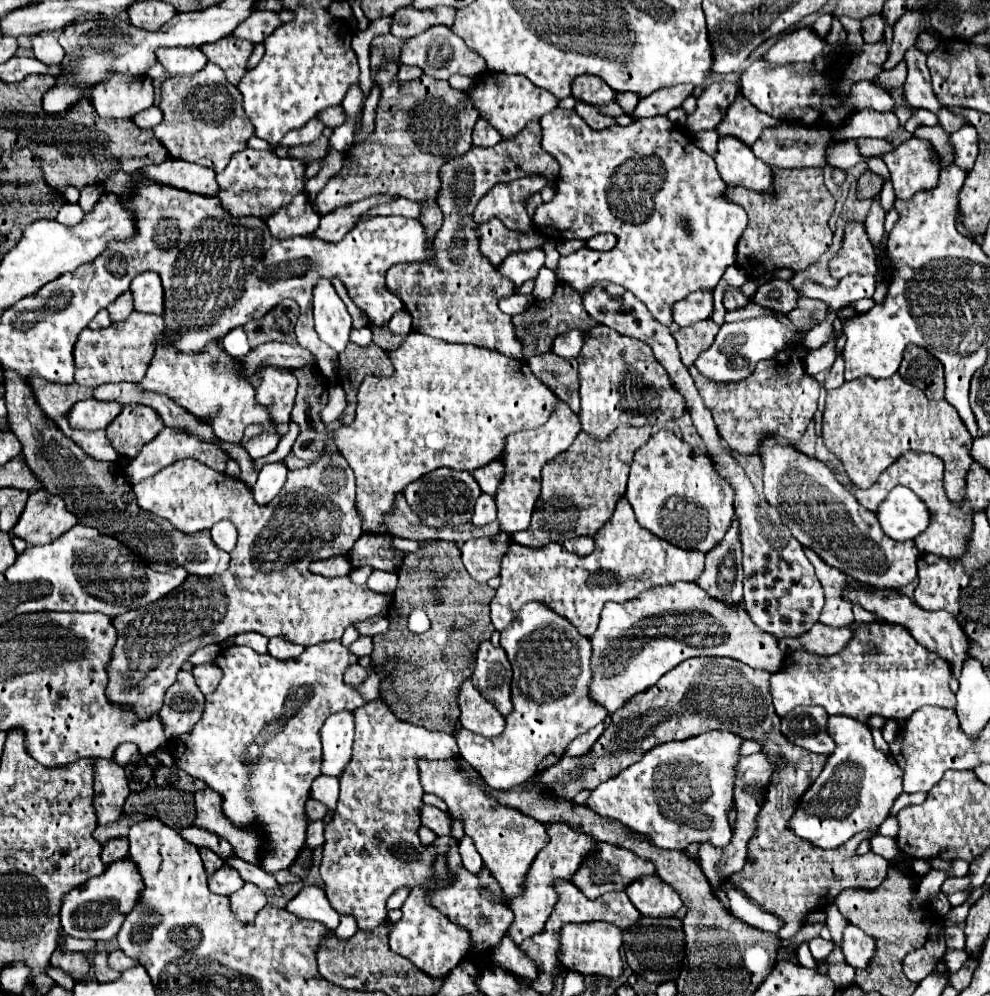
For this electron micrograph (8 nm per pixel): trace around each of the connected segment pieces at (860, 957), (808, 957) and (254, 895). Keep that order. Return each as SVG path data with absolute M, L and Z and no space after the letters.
M848 924L846 930L844 930L842 952L844 952L846 962L852 968L864 970L870 964L874 952L876 952L876 940L870 934L862 932L858 926Z
M800 944L800 948L798 948L798 962L800 962L802 966L808 966L808 968L818 968L814 956L812 956L810 950L808 950L808 944Z
M246 882L238 892L234 892L234 894L230 896L230 904L232 904L234 916L236 916L240 922L248 924L248 922L252 922L252 920L256 918L256 914L266 906L266 896L264 896L264 892L262 892L258 886Z

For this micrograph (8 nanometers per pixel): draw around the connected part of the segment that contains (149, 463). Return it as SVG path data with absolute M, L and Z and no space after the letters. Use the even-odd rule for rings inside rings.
M164 428L164 430L162 430L152 442L148 442L148 444L140 450L140 454L126 466L126 480L128 480L130 484L136 484L136 482L140 482L140 480L152 478L152 476L158 474L162 468L166 468L168 464L172 464L172 462L176 462L176 460L182 460L182 458L194 458L194 460L198 460L198 462L202 462L202 464L206 464L206 466L210 466L210 468L214 468L214 470L218 470L218 472L224 472L226 460L228 460L226 452L222 452L218 444L198 440L196 436L190 436L188 432L178 432L178 430L174 430L174 428Z

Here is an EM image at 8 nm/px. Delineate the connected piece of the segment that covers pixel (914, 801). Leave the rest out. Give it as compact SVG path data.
M903 792L895 801L893 807L890 810L889 817L896 816L897 813L907 805L919 805L926 799L927 793L918 792L914 794L907 794Z

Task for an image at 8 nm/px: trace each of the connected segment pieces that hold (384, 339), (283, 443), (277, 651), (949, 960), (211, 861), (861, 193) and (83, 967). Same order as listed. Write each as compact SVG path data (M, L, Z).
M382 326L382 328L370 328L372 334L374 334L374 342L384 348L384 350L394 350L394 346L400 344L400 336L394 336L392 332L388 332L388 326Z
M290 422L289 431L281 438L276 451L265 457L254 460L254 467L256 471L259 472L263 466L268 463L283 461L291 452L292 446L298 437L298 434L298 425L294 424L294 422Z
M274 636L274 638L270 638L270 642L268 642L268 652L270 652L272 656L280 658L280 660L294 658L294 656L302 654L302 650L304 650L304 646L294 644L294 642L286 640L284 636Z
M946 950L943 961L946 964L950 974L956 973L962 967L963 963L970 958L969 954L963 950Z
M202 848L202 850L200 850L200 856L202 856L202 860L204 860L204 868L206 868L208 876L212 876L212 874L214 874L216 870L220 870L222 864L224 864L224 860L222 860L216 852L212 852L212 850L208 850L208 848Z
M866 170L858 180L858 192L856 192L858 198L862 198L862 200L874 198L880 194L880 190L882 190L882 178L878 178L870 170Z
M60 930L60 938L58 938L58 948L54 950L54 956L52 956L52 966L54 968L60 968L62 972L66 972L72 980L82 980L88 976L90 972L90 962L88 962L88 956L84 952L68 952L64 950L66 942L66 934L64 930Z

